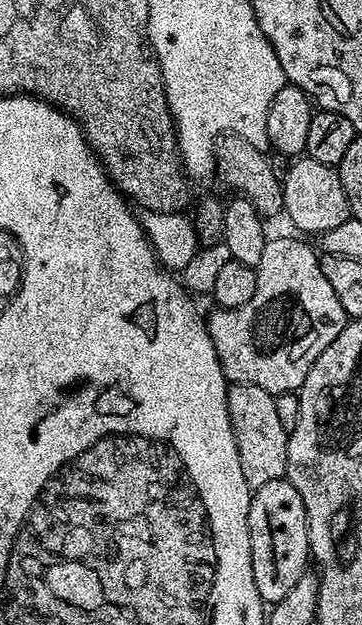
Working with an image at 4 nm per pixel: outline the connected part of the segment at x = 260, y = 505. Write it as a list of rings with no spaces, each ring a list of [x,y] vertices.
[[[285,478],[265,482],[265,486],[254,489],[247,525],[251,539],[253,582],[257,582],[257,594],[261,594],[264,605],[270,606],[281,602],[281,598],[293,590],[297,578],[308,571],[311,543],[307,533],[305,502],[301,502],[301,494],[297,494],[295,487]]]

